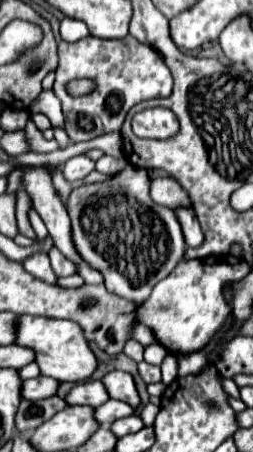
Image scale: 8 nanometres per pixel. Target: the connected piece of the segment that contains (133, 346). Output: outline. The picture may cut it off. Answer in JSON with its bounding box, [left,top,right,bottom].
[123,339,144,363]

